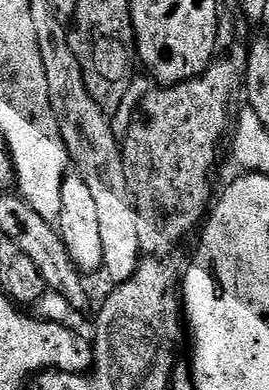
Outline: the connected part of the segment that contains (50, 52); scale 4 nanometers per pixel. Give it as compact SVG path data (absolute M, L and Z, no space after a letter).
M51 39L38 40L37 50L40 55L40 61L43 63L45 72L46 86L53 91L55 101L51 107L59 114L59 131L63 143L67 145L72 152L79 149L88 151L95 158L95 171L99 180L95 183L95 188L90 188L90 200L95 206L95 212L98 219L98 229L101 233L101 241L103 247L102 270L107 270L107 275L112 279L112 284L118 285L129 281L129 277L133 277L136 268L141 262L141 244L139 242L139 234L137 233L137 225L135 221L135 206L131 203L131 196L127 194L127 182L125 181L125 173L123 172L123 157L121 154L121 143L115 139L115 131L111 128L112 120L97 105L97 101L93 101L93 97L89 97L89 93L83 87L83 79L71 58L71 50L67 48L66 42L59 41L54 43Z

